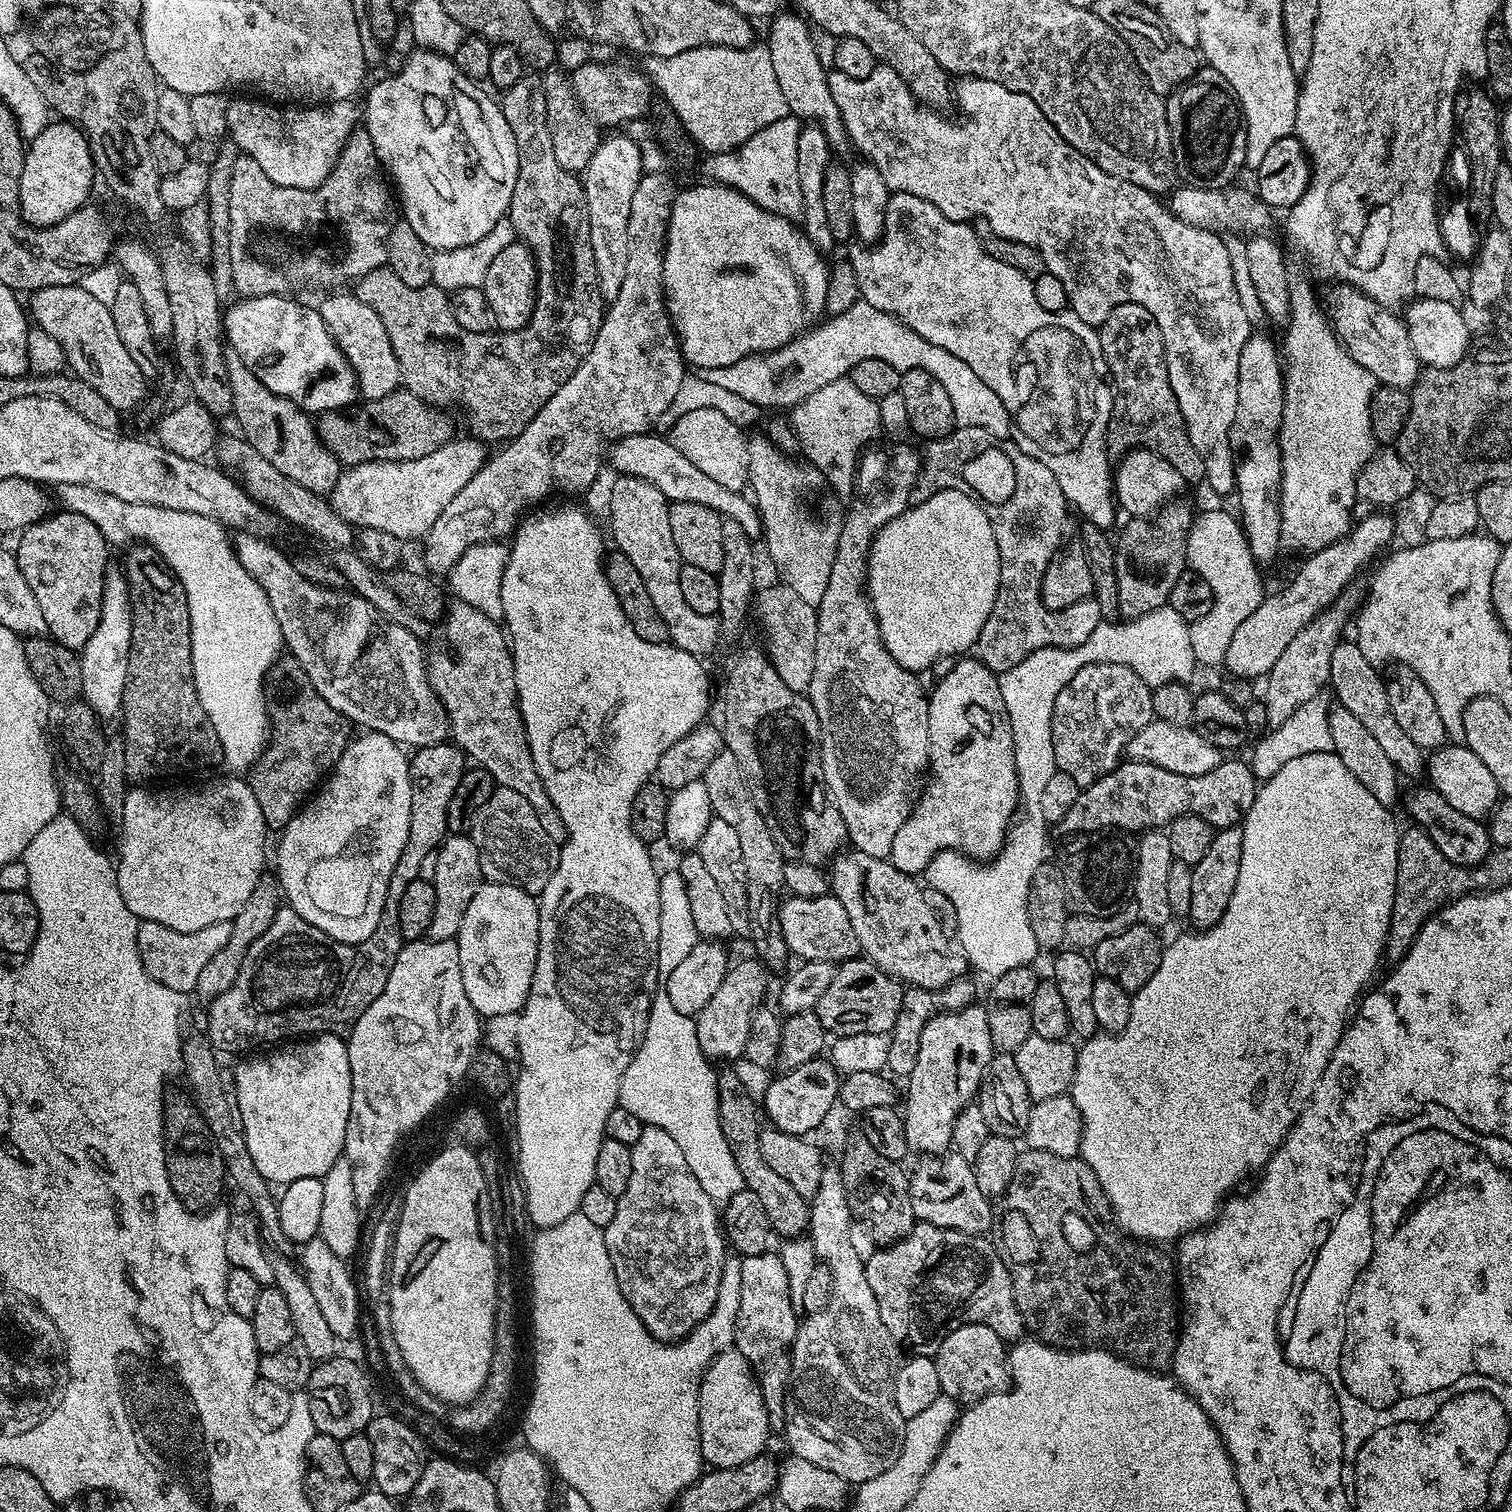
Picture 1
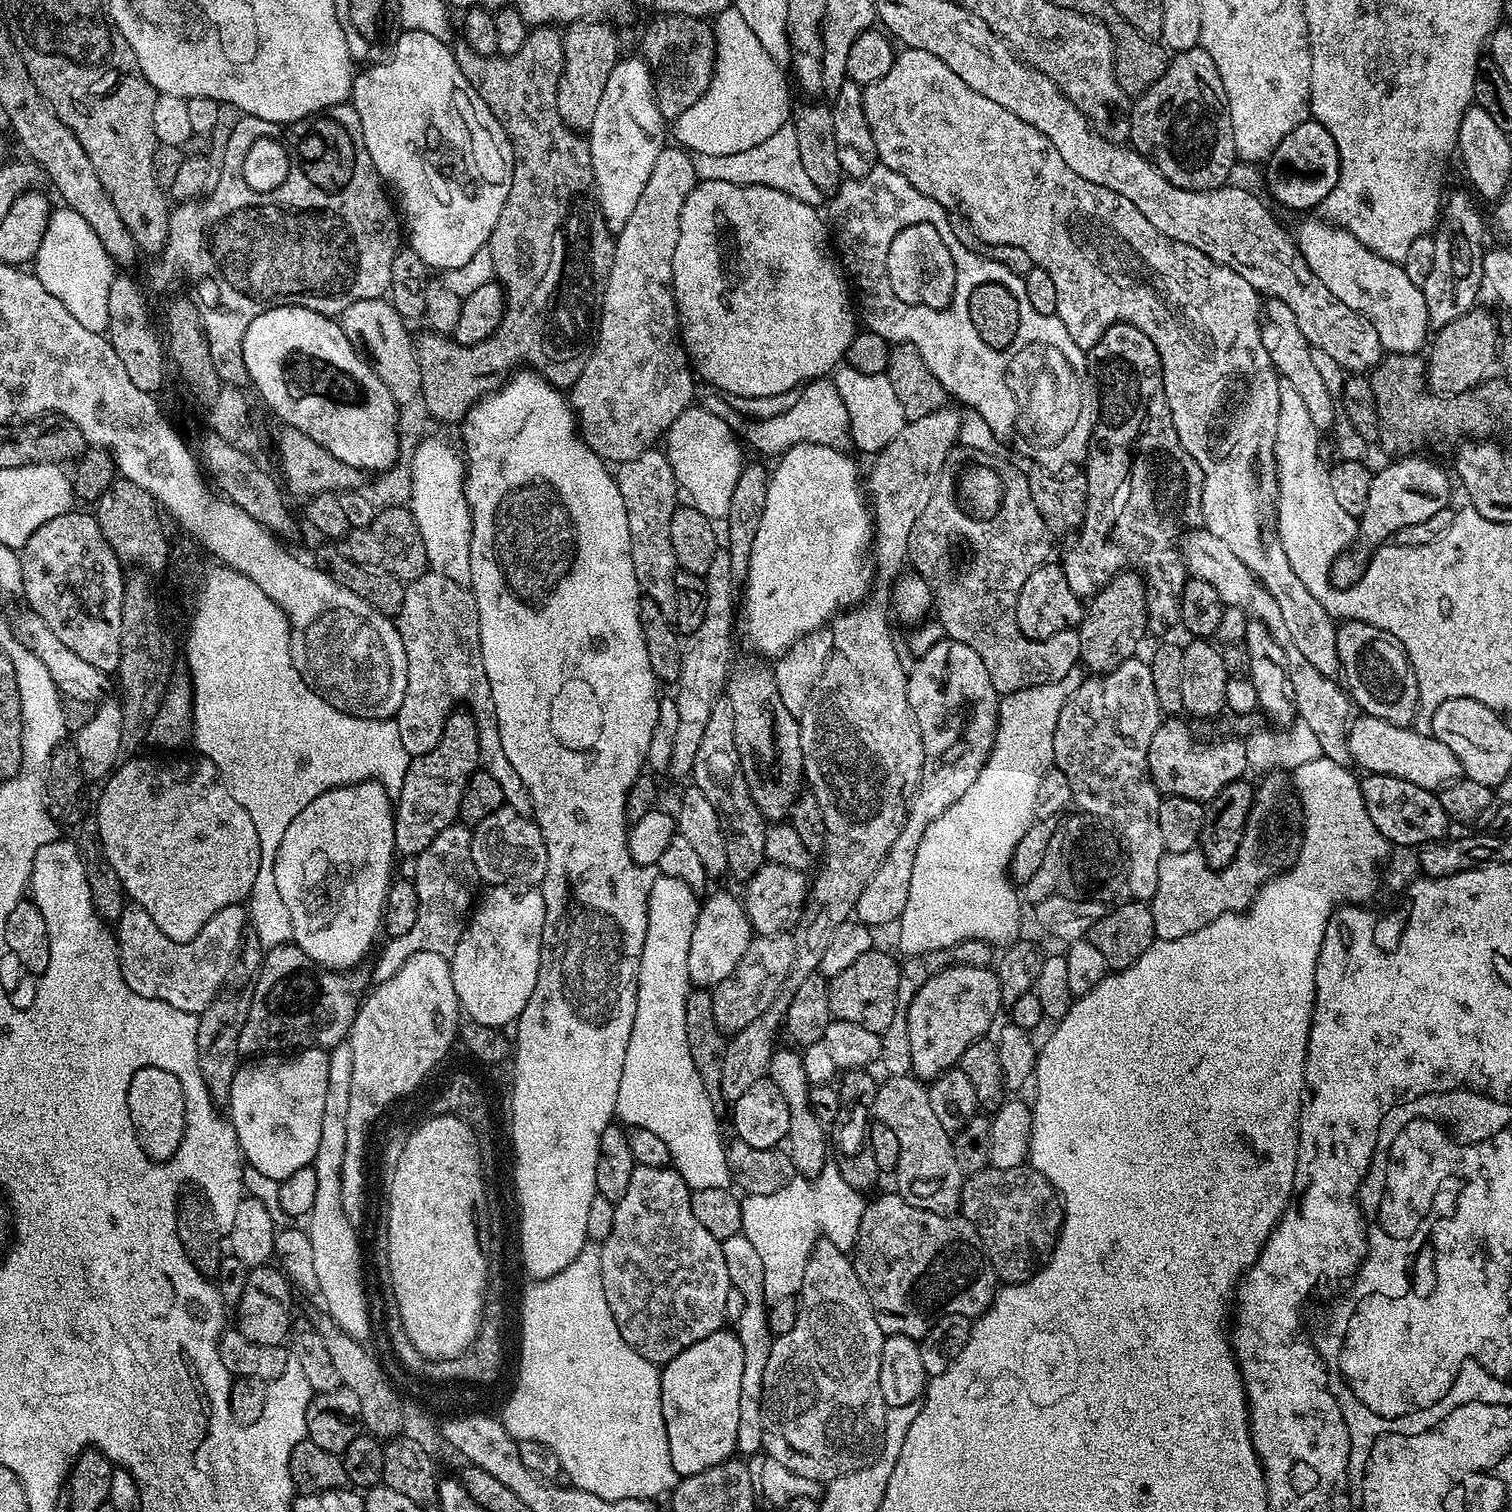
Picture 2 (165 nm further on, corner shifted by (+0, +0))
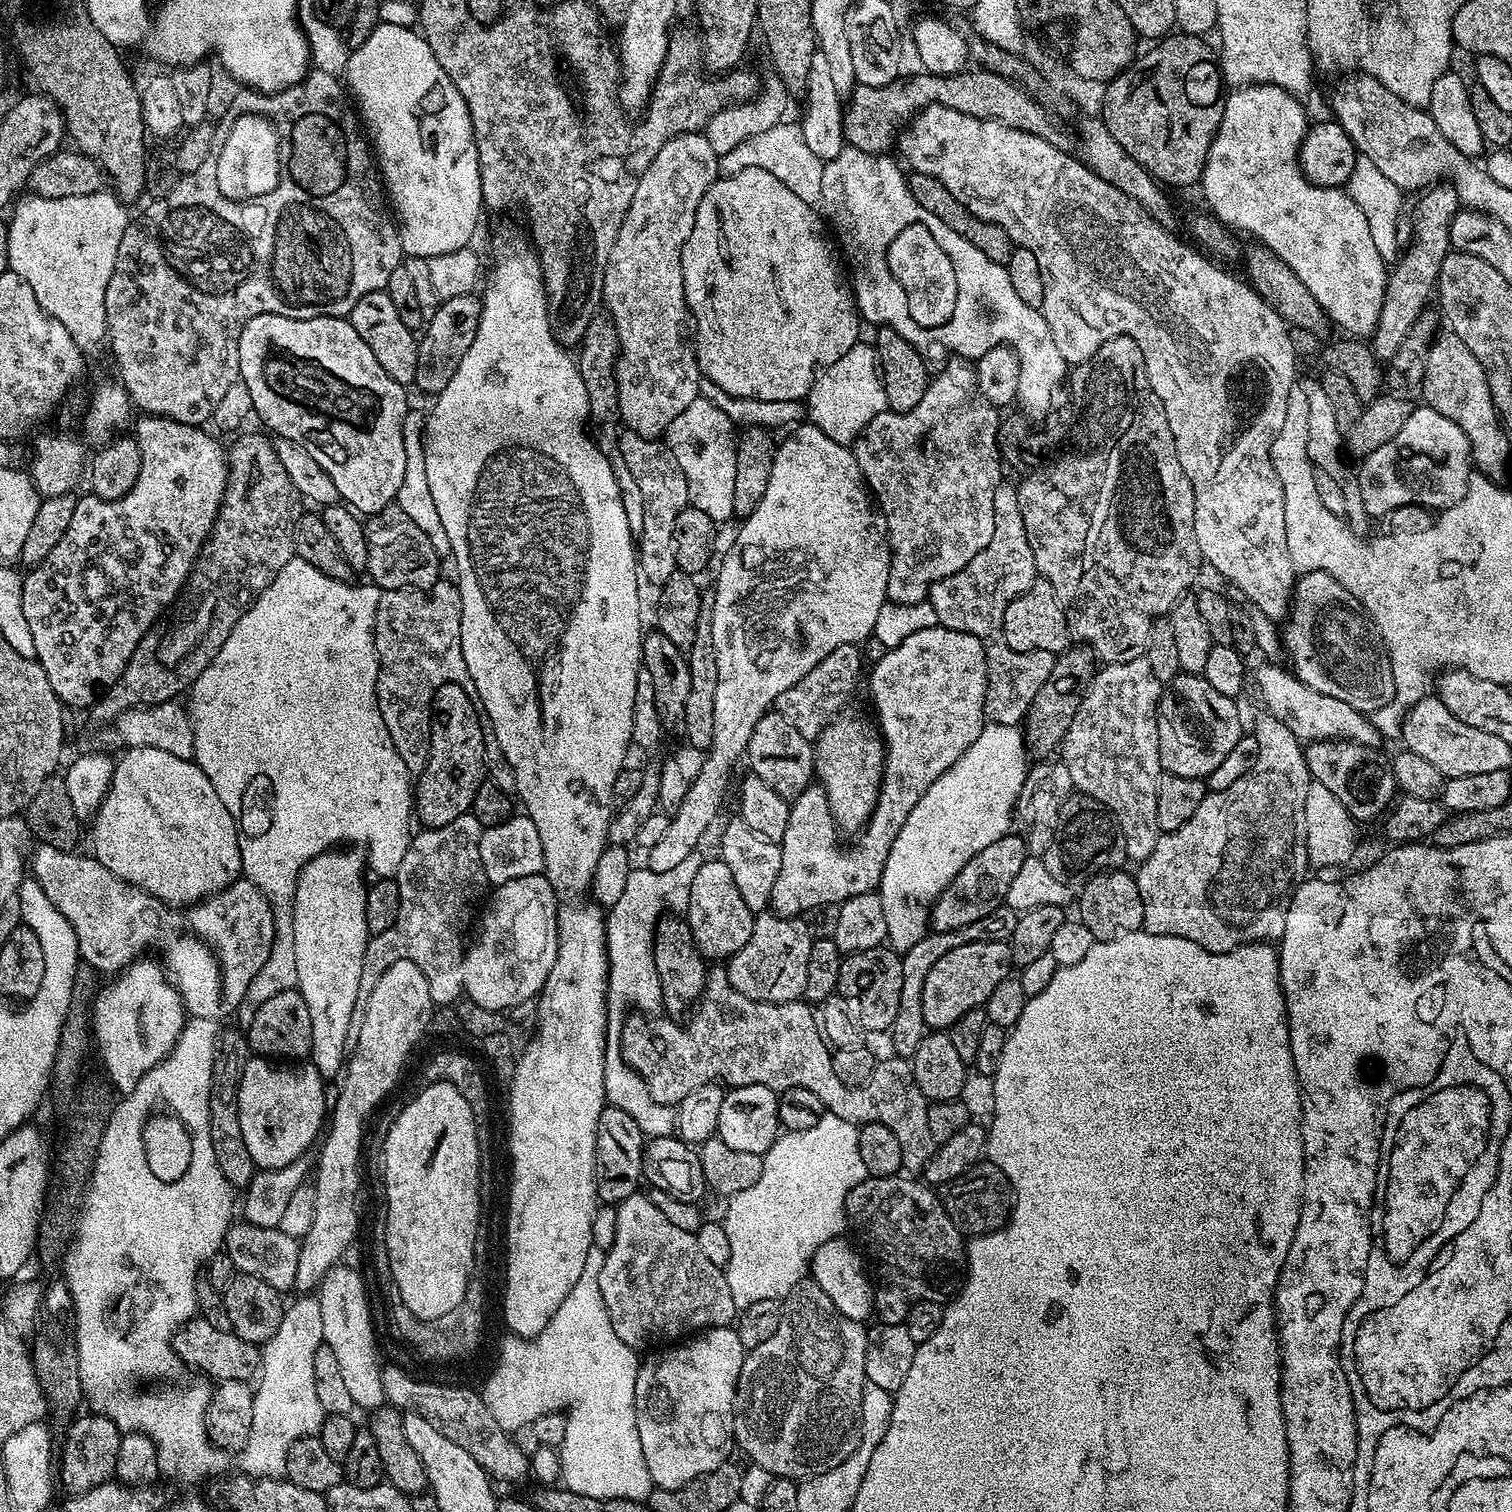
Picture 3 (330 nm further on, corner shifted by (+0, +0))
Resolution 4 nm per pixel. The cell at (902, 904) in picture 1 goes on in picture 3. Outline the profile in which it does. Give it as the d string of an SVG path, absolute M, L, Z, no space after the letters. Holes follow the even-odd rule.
M775 710L768 711L758 720L746 750L749 771L765 782L775 793L792 801L808 788L815 775L815 747L786 718Z

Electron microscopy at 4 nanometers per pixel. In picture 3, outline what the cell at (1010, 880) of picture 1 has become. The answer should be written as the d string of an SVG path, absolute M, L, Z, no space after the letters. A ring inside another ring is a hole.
M985 723L984 729L974 738L974 746L946 770L918 798L918 806L910 810L910 818L898 830L898 838L894 838L894 846L890 846L890 854L886 858L886 866L882 870L878 895L886 910L887 943L895 951L903 954L914 946L929 931L930 909L932 902L942 890L978 854L978 850L986 850L990 842L998 842L998 838L1009 835L1011 824L1014 824L1014 813L1017 800L1023 790L1030 769L1030 753L1024 741L1023 731L1015 724Z

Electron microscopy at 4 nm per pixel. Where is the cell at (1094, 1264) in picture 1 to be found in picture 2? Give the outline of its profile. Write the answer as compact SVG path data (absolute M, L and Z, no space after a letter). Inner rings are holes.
M1031 1166L1014 1169L983 1168L965 1179L964 1190L960 1194L960 1208L964 1219L976 1227L980 1241L984 1244L997 1277L1004 1284L1022 1284L1033 1275L1032 1256L1047 1258L1053 1255L1058 1237L1062 1232L1062 1202L1055 1189L1041 1172Z

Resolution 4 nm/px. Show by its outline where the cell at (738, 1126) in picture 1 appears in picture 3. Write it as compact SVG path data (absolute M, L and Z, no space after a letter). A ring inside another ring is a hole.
M676 914L661 916L656 921L656 937L652 940L652 949L664 999L663 1011L672 1018L687 1017L704 993L710 971L700 947L694 942L692 927L688 925L687 919Z

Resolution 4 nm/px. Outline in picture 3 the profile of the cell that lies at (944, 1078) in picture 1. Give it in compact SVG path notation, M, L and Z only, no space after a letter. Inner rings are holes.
M1006 940L970 942L950 950L950 954L938 958L926 974L926 986L922 986L922 1018L929 1029L947 1030L962 1014L983 1006L998 982L1009 979L1013 971L1012 945Z

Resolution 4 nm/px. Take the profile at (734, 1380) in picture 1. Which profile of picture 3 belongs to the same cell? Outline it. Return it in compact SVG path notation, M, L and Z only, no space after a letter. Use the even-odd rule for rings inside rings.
M729 1326L701 1331L687 1342L677 1343L661 1352L664 1352L661 1356L645 1359L638 1370L638 1378L634 1382L636 1425L638 1439L642 1441L642 1458L646 1458L646 1468L650 1470L653 1485L678 1490L686 1482L702 1474L710 1474L710 1470L718 1470L718 1466L729 1459L728 1451L733 1451L736 1383L746 1351L737 1329Z

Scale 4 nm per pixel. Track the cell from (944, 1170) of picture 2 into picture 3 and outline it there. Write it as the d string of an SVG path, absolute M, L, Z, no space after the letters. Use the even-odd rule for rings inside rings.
M716 966L708 973L708 981L704 987L704 993L700 995L699 1001L694 1011L687 1017L686 1023L688 1025L683 1028L683 1023L677 1022L675 1019L669 1018L667 1015L660 1014L655 1018L649 1018L647 1015L637 1015L637 1020L632 1020L624 1029L620 1032L620 1048L629 1069L635 1075L643 1079L644 1084L650 1090L650 1094L660 1104L679 1104L682 1098L686 1098L686 1094L690 1094L690 1090L698 1090L700 1086L706 1086L707 1084L715 1084L717 1082L723 1082L729 1089L741 1088L742 1086L750 1086L751 1084L757 1084L758 1086L766 1086L767 1088L774 1089L777 1094L786 1091L788 1088L805 1088L810 1090L810 1094L818 1094L818 1098L823 1102L825 1109L831 1115L840 1116L843 1120L850 1120L853 1122L859 1122L860 1124L871 1124L873 1122L881 1124L882 1126L890 1126L890 1130L894 1130L894 1134L898 1137L898 1142L902 1145L902 1162L904 1163L903 1171L908 1174L920 1174L923 1173L924 1168L928 1164L928 1160L935 1154L937 1144L934 1142L934 1138L930 1138L930 1122L926 1119L928 1113L929 1101L922 1094L922 1090L918 1090L918 1082L914 1078L912 1073L911 1063L904 1058L895 1058L890 1061L882 1061L877 1063L876 1069L872 1071L872 1077L867 1080L862 1086L857 1088L851 1088L846 1086L842 1082L838 1082L838 1074L834 1074L834 1066L832 1065L832 1052L830 1051L830 1045L827 1040L824 1039L817 1017L814 1015L814 1008L811 1003L805 1002L803 999L792 1000L788 1004L771 1004L770 1002L758 1002L757 1000L751 1000L746 998L746 994L738 994L738 990L734 990L734 986L728 981L728 973L723 967Z

